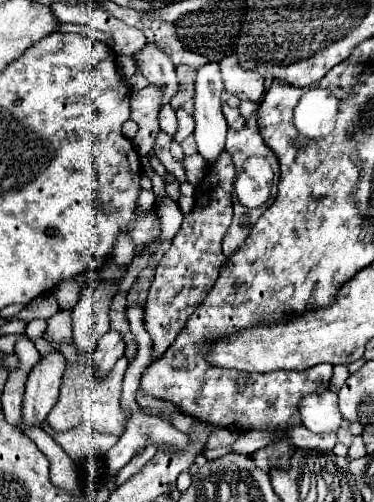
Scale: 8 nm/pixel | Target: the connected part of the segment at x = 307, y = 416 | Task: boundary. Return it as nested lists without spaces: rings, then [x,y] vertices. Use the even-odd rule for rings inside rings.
[[[330,389],[304,397],[300,403],[300,415],[302,425],[314,433],[336,433],[342,423],[338,397]]]

